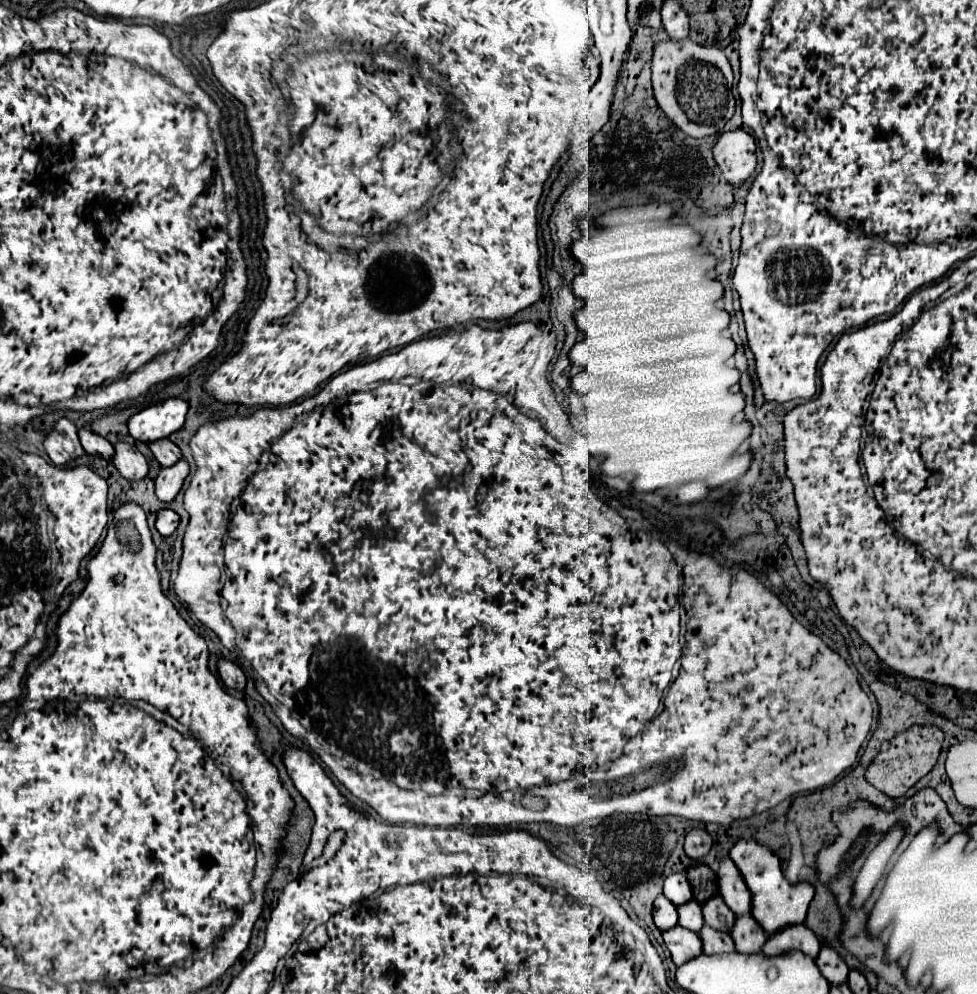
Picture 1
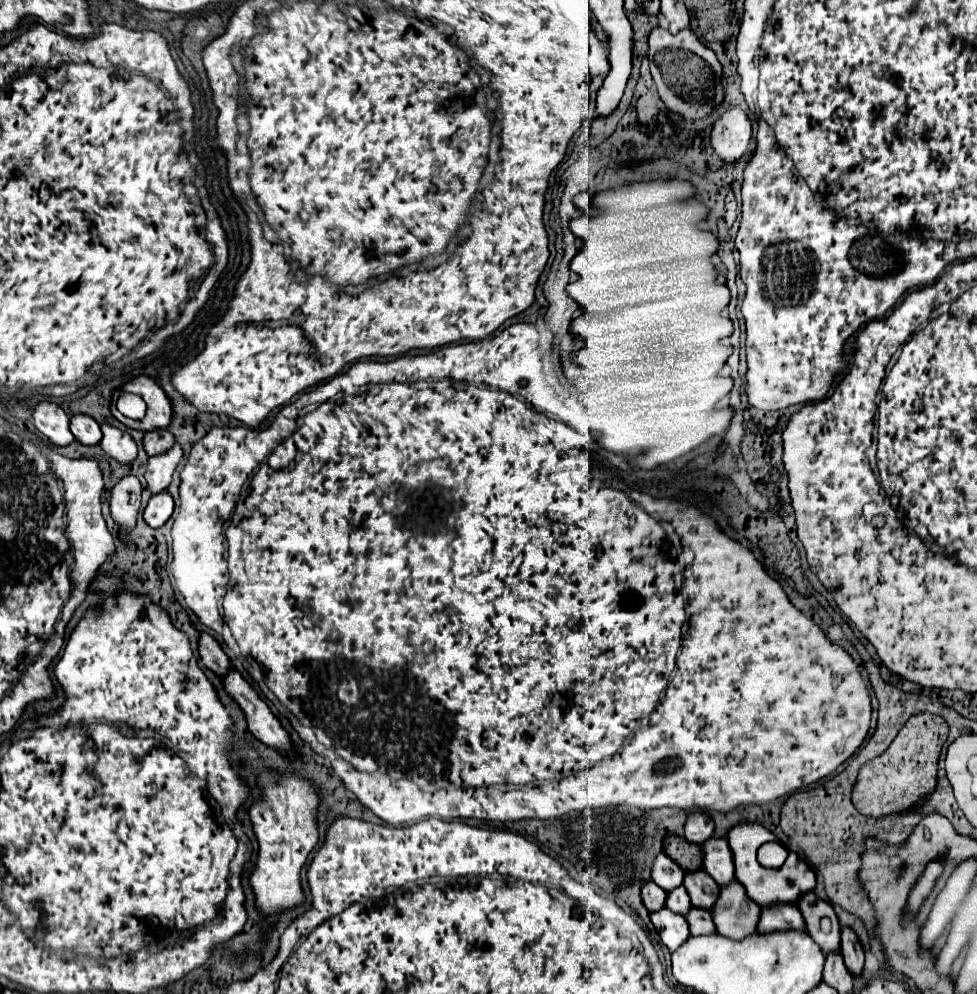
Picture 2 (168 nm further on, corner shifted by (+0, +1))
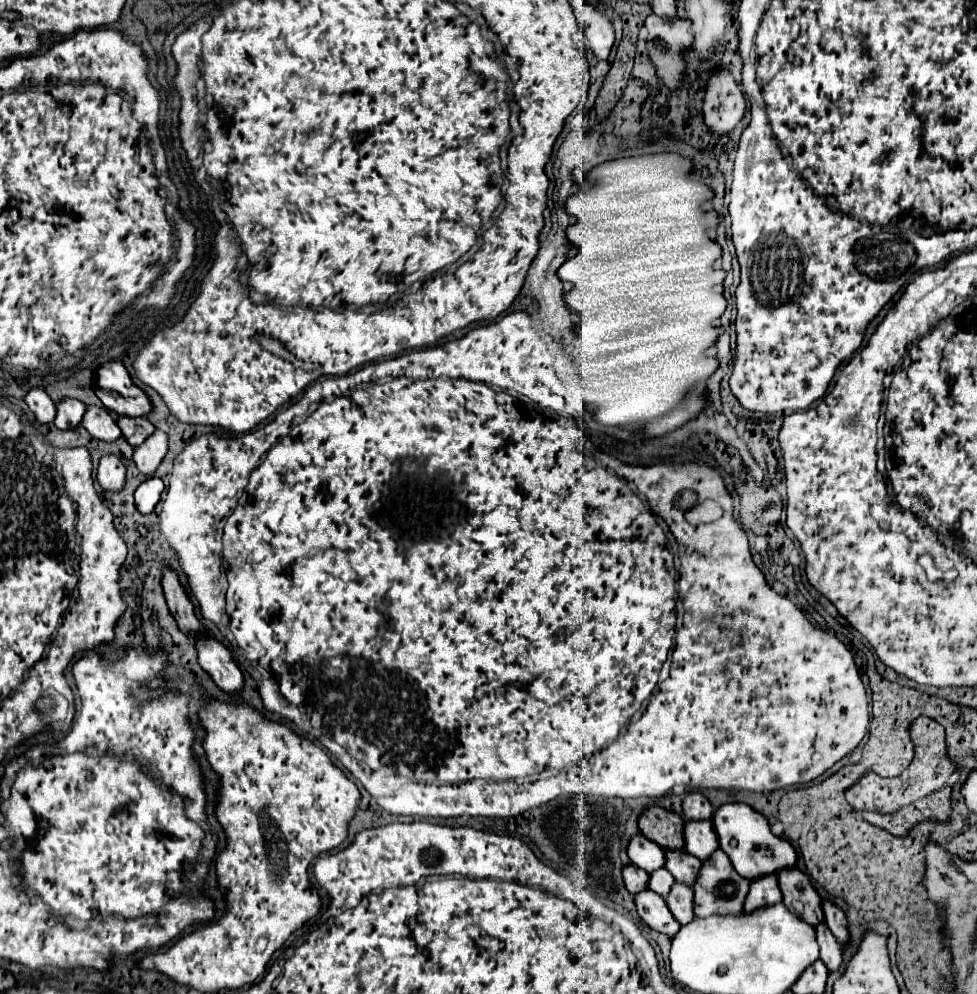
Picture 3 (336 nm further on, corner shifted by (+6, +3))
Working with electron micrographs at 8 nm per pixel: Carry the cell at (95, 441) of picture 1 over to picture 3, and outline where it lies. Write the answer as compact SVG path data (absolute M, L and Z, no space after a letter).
M63 399L59 401L57 405L57 415L55 415L55 425L59 429L71 429L71 427L77 427L83 419L83 413L85 413L85 405L79 401L79 399Z

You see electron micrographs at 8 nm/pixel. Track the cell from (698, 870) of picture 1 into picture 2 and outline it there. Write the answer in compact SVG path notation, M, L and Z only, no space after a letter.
M669 837L665 841L665 853L683 869L699 871L703 869L703 851L695 843L687 843L683 837Z

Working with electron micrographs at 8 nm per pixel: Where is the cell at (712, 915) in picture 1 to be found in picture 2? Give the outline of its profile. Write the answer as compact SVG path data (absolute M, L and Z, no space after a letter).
M691 871L685 875L685 889L691 897L693 907L711 911L717 897L719 897L719 885L711 881L711 877L705 871Z

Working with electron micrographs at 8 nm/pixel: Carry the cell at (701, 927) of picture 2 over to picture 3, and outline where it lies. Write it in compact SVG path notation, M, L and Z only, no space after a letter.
M675 881L669 895L665 897L665 903L669 903L669 911L673 913L673 917L681 925L695 919L695 915L693 915L693 889L689 885Z

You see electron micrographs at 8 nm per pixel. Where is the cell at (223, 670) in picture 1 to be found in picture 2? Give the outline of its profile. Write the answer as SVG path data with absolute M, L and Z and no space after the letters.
M201 633L199 655L201 655L203 665L211 669L213 673L217 673L219 677L225 677L233 669L233 663L229 661L229 657L223 653L221 645L209 633Z

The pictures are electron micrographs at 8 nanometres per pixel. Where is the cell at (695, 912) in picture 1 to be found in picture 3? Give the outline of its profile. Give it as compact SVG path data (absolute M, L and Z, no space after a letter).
M661 867L661 869L653 871L653 873L649 873L649 889L655 891L655 893L659 893L661 897L671 891L673 881L675 881L673 875L669 875L669 871L667 871L665 867Z

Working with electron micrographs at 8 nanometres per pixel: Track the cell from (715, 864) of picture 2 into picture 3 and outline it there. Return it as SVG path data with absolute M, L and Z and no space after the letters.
M711 819L705 821L685 821L685 851L695 855L697 859L707 859L719 847L717 835Z

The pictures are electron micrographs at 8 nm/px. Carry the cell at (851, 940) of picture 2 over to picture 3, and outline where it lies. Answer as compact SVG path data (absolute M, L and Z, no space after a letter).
M823 901L823 917L825 917L825 923L827 923L827 927L833 931L833 935L841 941L841 943L845 943L847 941L847 917L845 917L845 913L835 905L835 903L831 903L831 901Z

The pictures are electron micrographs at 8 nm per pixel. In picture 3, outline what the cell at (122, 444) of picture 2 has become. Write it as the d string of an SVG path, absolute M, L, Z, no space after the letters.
M89 405L85 409L85 415L83 415L83 421L81 425L95 437L95 439L101 439L101 441L115 441L117 437L121 437L121 431L115 423L115 419L111 417L111 413L103 407L95 407L95 405Z

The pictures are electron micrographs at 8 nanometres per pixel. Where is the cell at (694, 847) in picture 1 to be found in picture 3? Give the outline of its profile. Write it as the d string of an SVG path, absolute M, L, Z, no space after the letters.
M693 791L683 799L683 813L687 819L711 819L713 807L705 795Z

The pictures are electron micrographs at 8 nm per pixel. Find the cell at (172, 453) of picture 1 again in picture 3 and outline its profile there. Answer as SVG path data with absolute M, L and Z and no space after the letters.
M119 417L117 425L121 429L121 435L133 447L143 443L153 433L153 429L155 429L145 417Z

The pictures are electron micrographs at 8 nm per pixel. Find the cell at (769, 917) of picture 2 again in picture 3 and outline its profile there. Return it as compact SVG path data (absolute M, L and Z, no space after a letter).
M765 875L765 879L757 879L757 883L751 883L747 899L745 899L745 911L751 913L757 907L773 905L773 903L779 903L781 899L783 897L781 897L781 891L777 885L777 877Z

